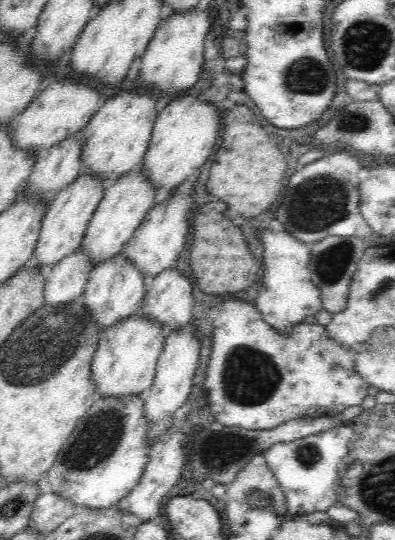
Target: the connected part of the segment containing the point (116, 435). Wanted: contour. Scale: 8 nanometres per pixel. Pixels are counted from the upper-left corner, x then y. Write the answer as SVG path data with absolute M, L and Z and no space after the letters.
M144 395L124 398L124 400L117 400L117 398L101 400L100 398L94 402L88 412L78 421L76 428L58 453L54 466L46 474L56 496L71 502L75 510L82 508L108 510L126 498L141 477L148 458L148 448L145 448L147 440L145 440L143 398Z

